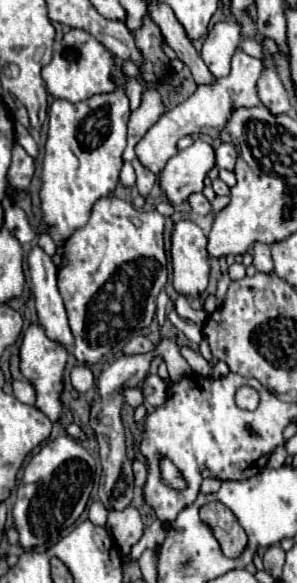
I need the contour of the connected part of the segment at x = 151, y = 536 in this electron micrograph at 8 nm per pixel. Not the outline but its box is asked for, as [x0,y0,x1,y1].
[125,519,165,563]

